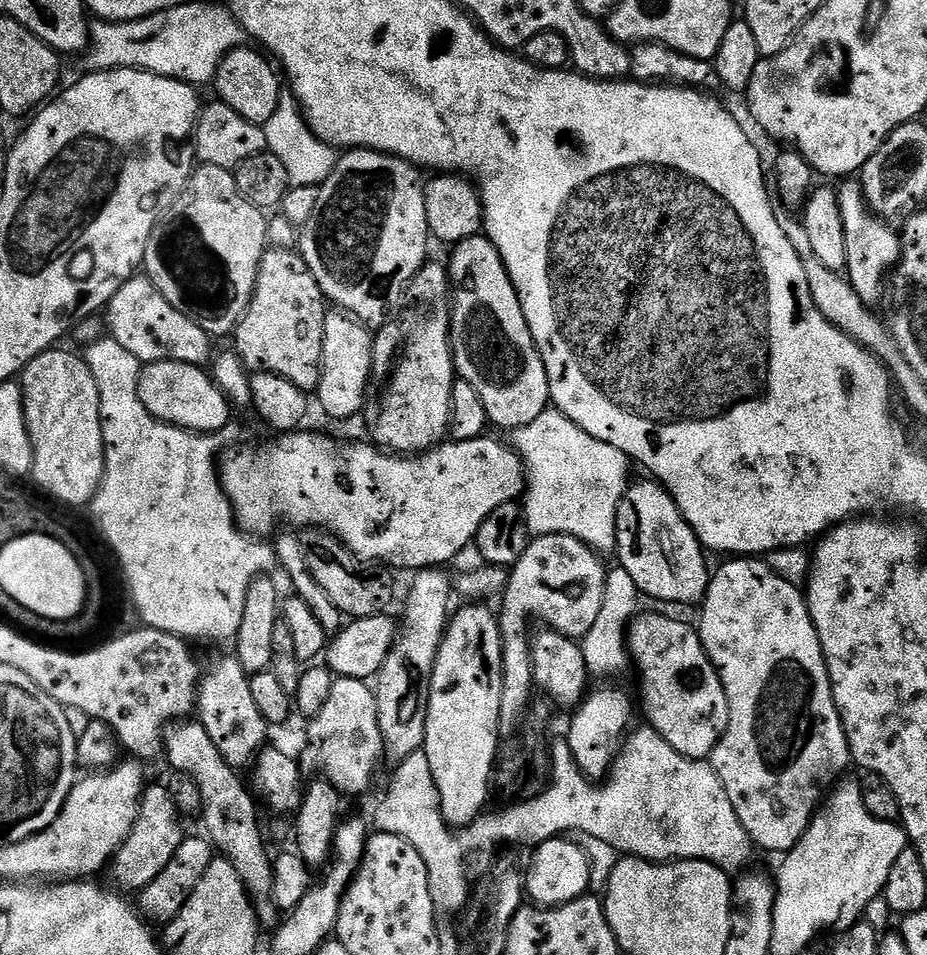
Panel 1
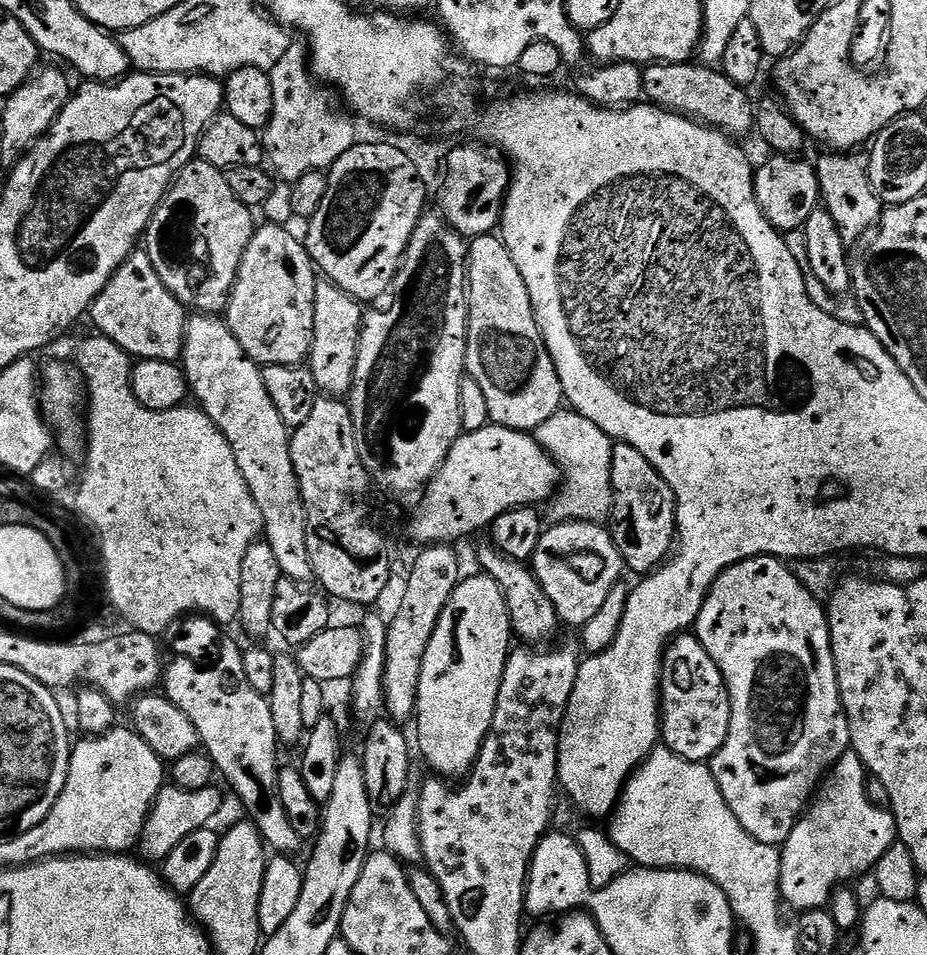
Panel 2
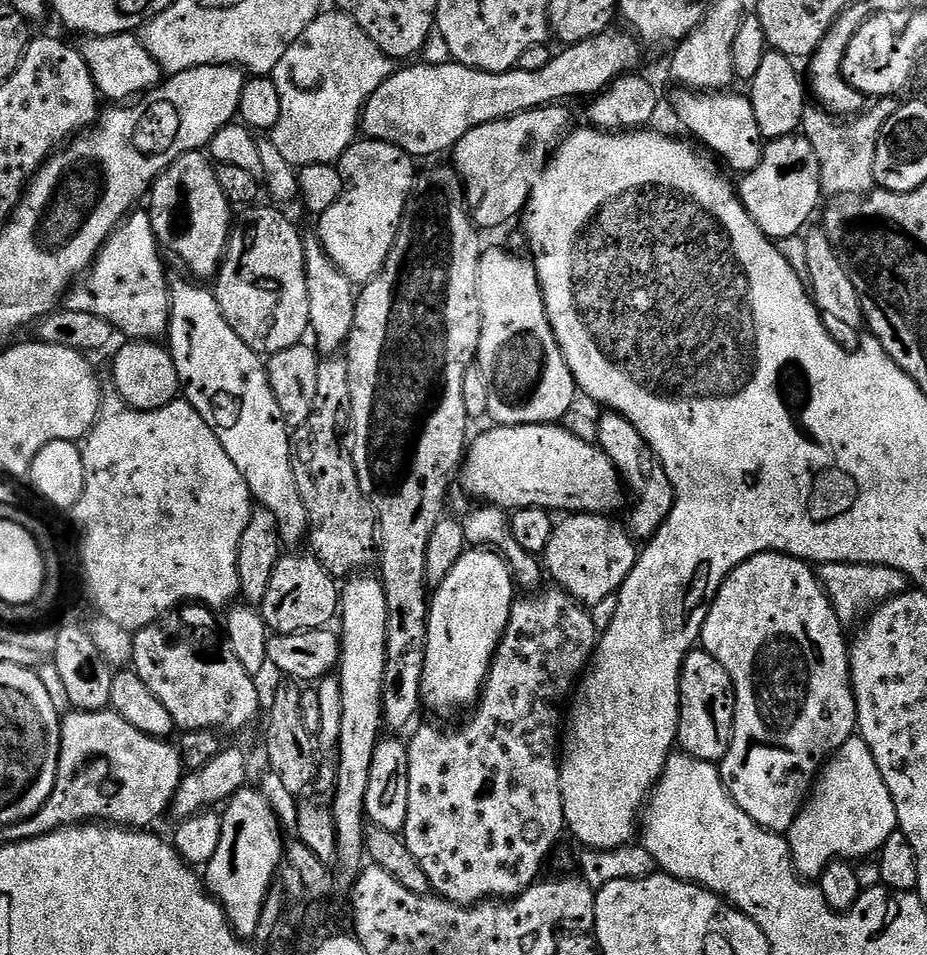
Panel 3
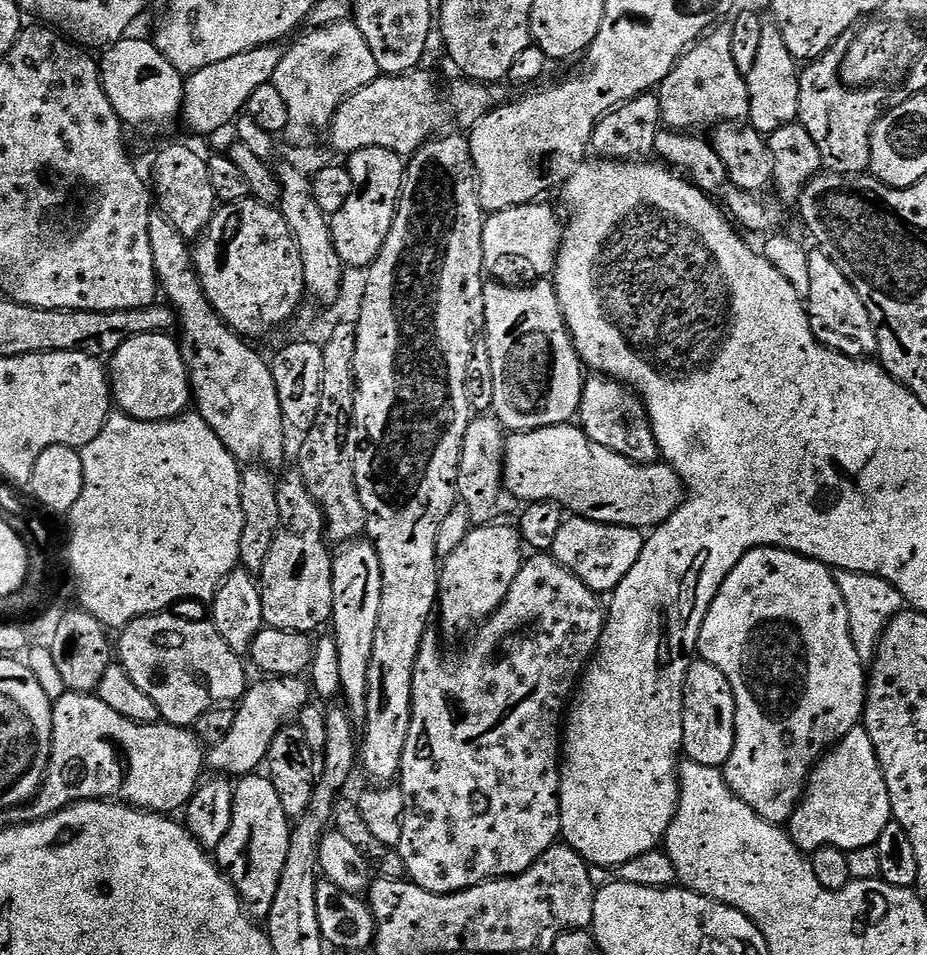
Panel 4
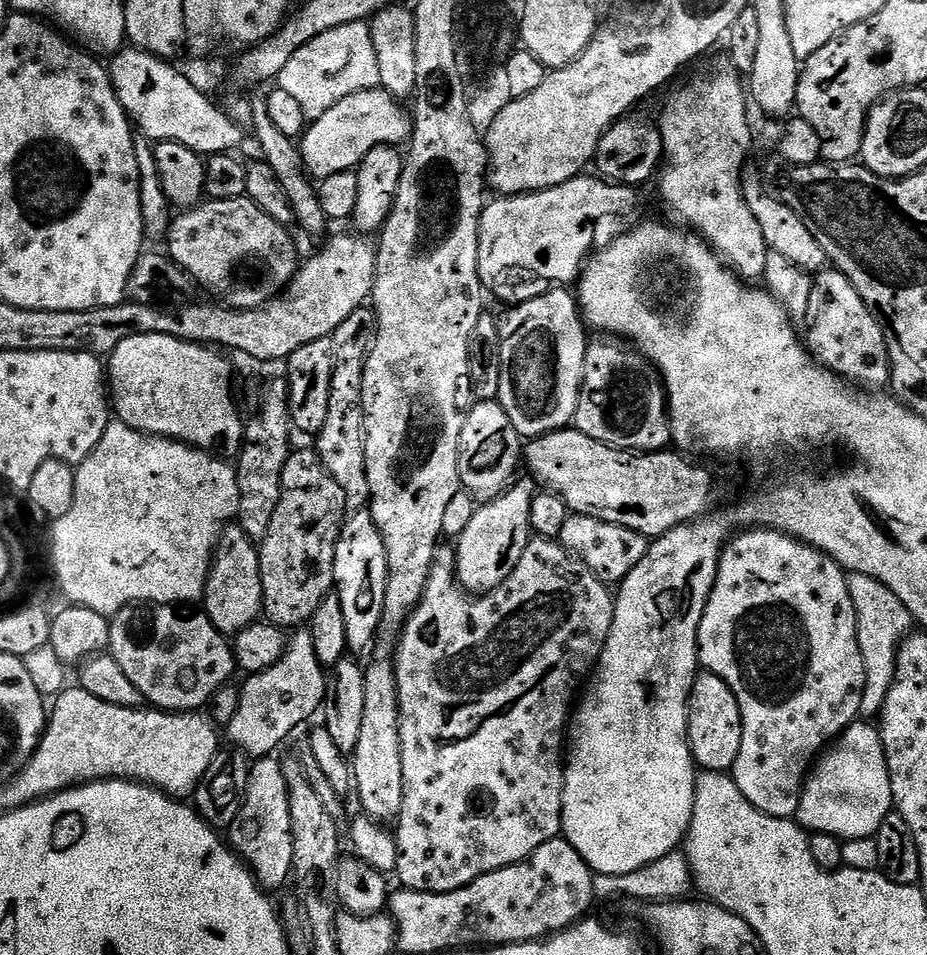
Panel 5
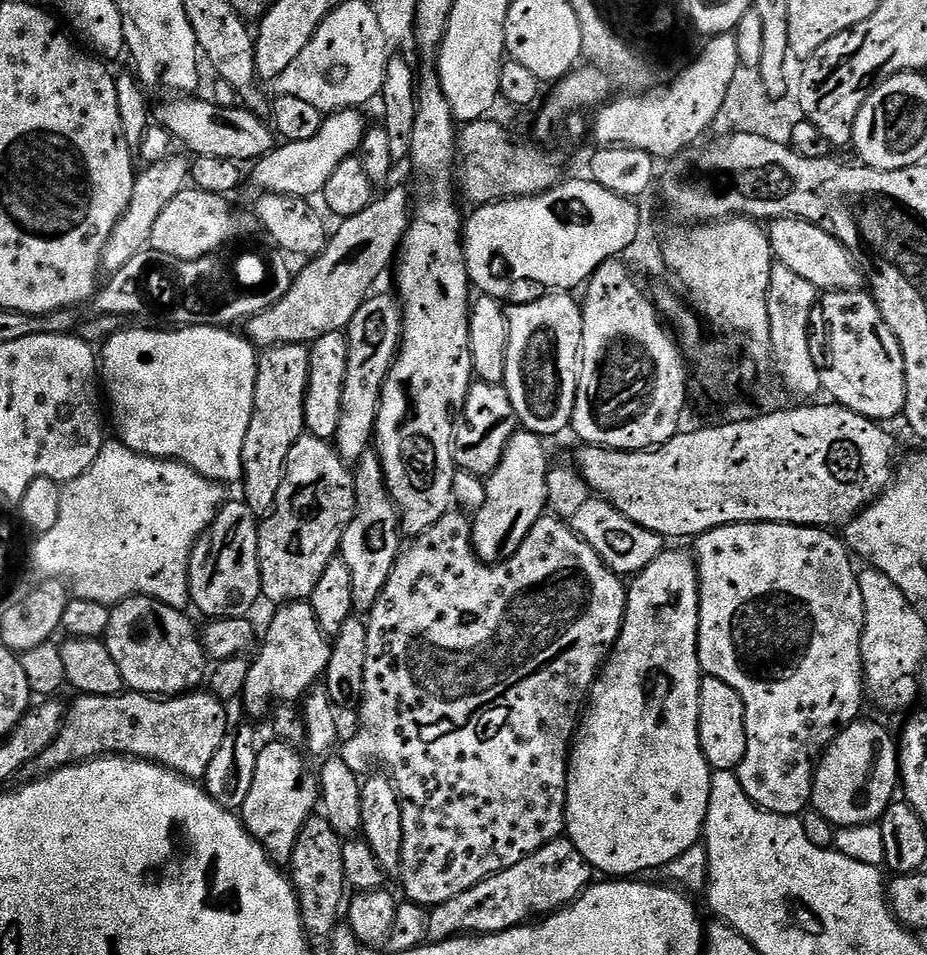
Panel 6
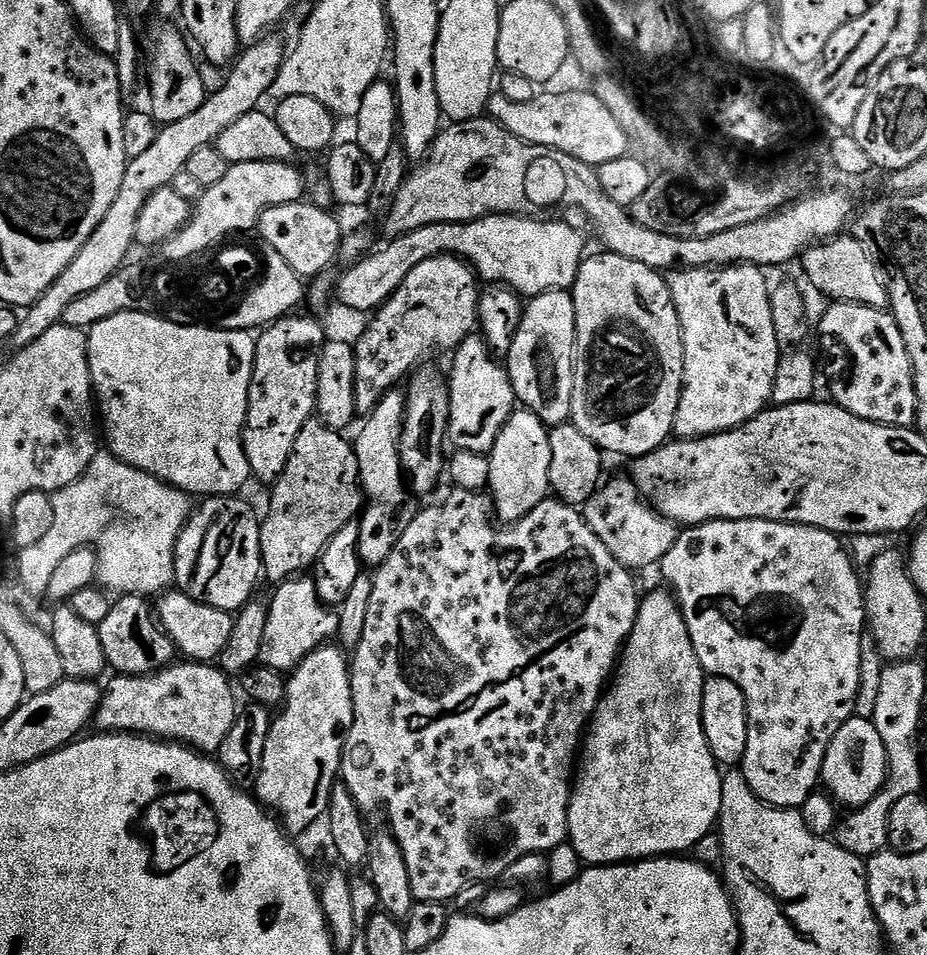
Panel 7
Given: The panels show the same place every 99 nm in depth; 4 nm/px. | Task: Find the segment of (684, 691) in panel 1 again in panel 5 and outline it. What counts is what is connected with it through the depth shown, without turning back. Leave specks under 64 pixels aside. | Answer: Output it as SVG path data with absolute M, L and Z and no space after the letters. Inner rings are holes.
M701 671L692 687L688 699L688 741L697 769L731 773L742 746L742 714L734 690L713 672Z

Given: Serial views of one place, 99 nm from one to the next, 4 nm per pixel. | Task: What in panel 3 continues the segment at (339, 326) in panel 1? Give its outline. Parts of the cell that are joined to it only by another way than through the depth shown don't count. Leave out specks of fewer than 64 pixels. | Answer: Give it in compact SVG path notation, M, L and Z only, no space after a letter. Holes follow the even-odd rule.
M315 235L304 236L304 257L306 258L306 294L310 294L310 332L313 337L316 335L315 347L324 354L339 353L347 345L348 336L354 326L358 299L357 285L353 284L350 278L346 278L342 270L338 270L338 266L332 261L330 254L326 254L326 250L320 246L319 239Z

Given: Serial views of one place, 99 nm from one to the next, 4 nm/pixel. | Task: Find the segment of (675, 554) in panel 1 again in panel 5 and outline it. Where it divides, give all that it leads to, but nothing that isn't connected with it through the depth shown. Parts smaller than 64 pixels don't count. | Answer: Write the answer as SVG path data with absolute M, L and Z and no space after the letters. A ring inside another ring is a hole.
M624 342L589 343L584 359L584 381L576 407L574 427L612 448L659 452L669 447L668 398L656 367Z

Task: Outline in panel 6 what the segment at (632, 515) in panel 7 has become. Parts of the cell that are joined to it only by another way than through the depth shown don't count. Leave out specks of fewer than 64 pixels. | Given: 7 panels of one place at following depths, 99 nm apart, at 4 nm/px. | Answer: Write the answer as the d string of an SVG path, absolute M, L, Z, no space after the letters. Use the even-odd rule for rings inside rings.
M590 498L586 506L578 509L578 514L574 514L570 523L574 531L592 547L594 554L598 554L610 571L621 578L641 572L662 551L662 538L658 534L630 522L609 500L603 498Z

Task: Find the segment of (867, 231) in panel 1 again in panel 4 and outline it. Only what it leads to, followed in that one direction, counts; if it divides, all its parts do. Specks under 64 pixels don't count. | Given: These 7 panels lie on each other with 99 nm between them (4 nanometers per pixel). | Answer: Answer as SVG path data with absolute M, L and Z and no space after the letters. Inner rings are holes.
M848 36L838 38L838 42L834 42L826 54L811 61L800 73L802 86L798 90L798 123L806 130L806 134L810 134L810 138L814 138L821 165L827 171L837 172L839 176L854 176L869 167L872 131L889 103L884 86L848 88L840 80L840 67L849 41Z

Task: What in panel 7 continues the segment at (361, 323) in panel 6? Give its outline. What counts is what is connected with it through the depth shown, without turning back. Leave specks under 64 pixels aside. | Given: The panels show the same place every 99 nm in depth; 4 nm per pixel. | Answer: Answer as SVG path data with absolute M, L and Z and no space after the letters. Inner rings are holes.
M445 254L427 257L424 262L419 262L413 267L413 272L408 274L405 281L384 304L381 304L369 319L365 333L358 338L354 345L356 357L354 358L354 402L356 411L367 414L376 409L378 402L389 392L397 387L396 383L407 377L417 367L423 356L431 352L451 353L461 344L467 336L477 331L478 302L481 289L478 285L478 276L463 259L457 255Z

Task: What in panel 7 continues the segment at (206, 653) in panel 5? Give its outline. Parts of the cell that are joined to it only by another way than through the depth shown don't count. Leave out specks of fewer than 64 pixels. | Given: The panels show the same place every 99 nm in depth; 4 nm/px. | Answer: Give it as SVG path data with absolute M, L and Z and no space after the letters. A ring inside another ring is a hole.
M121 595L106 614L106 618L98 626L102 638L102 650L106 650L109 665L117 673L126 676L148 676L159 672L173 663L178 649L171 638L164 632L154 615L153 609L148 609L149 601L142 596Z

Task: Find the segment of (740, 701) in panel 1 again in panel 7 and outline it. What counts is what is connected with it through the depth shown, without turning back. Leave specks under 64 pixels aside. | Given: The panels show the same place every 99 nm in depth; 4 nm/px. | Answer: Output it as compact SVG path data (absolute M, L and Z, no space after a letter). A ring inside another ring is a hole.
M711 520L705 524L685 527L677 535L676 545L664 555L663 560L658 565L658 571L664 575L665 582L669 584L665 585L674 593L680 605L680 612L684 616L684 621L690 634L690 642L694 646L694 654L698 654L698 662L703 666L705 673L708 676L730 678L730 682L734 682L734 686L738 686L738 690L742 690L742 694L746 698L746 706L748 707L748 745L746 746L742 771L752 793L763 804L769 804L771 808L791 808L793 810L800 810L802 808L803 804L807 802L807 799L817 791L818 785L821 783L826 750L830 746L834 734L838 734L838 730L842 730L844 723L855 713L855 700L858 698L859 692L859 650L861 649L862 636L866 631L866 613L864 611L865 585L862 583L861 573L860 576L856 573L856 568L852 565L852 560L848 557L847 550L840 544L843 544L841 537L835 536L833 532L827 532L821 528L811 528L805 524L783 524L782 522L774 522L773 520Z

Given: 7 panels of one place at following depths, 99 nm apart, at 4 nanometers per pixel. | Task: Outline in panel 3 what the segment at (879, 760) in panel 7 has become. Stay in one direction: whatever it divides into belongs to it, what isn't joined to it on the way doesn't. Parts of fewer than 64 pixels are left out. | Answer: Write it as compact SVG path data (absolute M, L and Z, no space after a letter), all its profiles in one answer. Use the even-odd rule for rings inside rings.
M857 734L842 742L838 751L833 752L820 769L804 807L796 815L796 821L788 827L786 839L797 873L804 878L818 878L835 860L856 862L879 853L886 838L890 838L897 828L894 798L890 798L890 790L886 790L886 782L882 782L878 762L874 762L874 754L870 754L870 746L866 746L864 739Z

